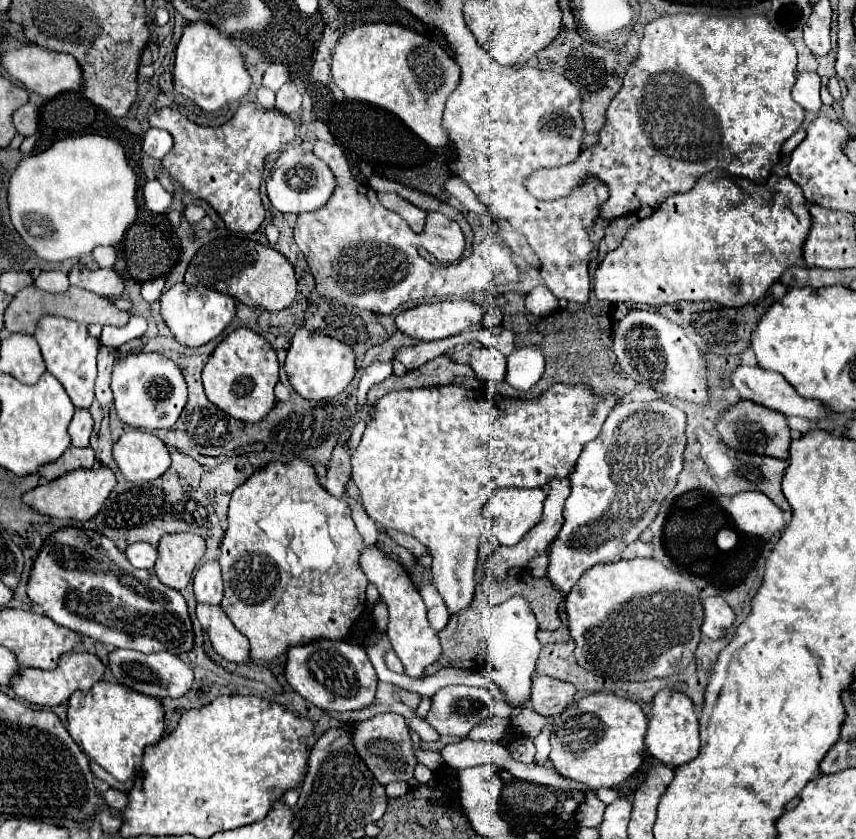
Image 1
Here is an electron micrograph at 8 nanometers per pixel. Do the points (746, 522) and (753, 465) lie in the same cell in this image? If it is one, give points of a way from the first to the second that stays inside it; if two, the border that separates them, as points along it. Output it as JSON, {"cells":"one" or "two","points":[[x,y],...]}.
{"cells":"two","points":[[733,497],[735,494],[741,492],[763,492],[765,496],[768,496],[779,508],[781,508],[781,510],[784,511]]}

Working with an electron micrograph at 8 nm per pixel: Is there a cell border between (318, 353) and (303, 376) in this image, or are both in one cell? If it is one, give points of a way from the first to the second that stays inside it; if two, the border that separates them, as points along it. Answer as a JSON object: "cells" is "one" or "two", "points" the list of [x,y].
{"cells":"one","points":[[304,363]]}

